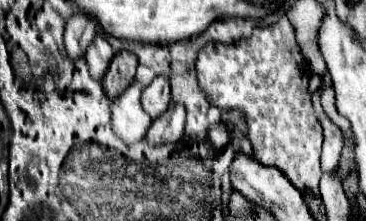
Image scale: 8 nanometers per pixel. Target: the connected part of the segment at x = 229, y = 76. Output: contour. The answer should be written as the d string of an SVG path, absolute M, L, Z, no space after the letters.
M286 16L270 26L256 26L250 38L242 38L234 44L208 42L196 58L196 78L198 86L210 100L210 104L224 110L240 110L244 114L248 140L254 150L254 160L264 166L274 166L282 170L294 186L303 194L306 190L318 194L318 182L322 176L320 154L322 154L322 126L314 116L310 94L308 94L311 70L304 60L298 42L294 38L294 28Z

